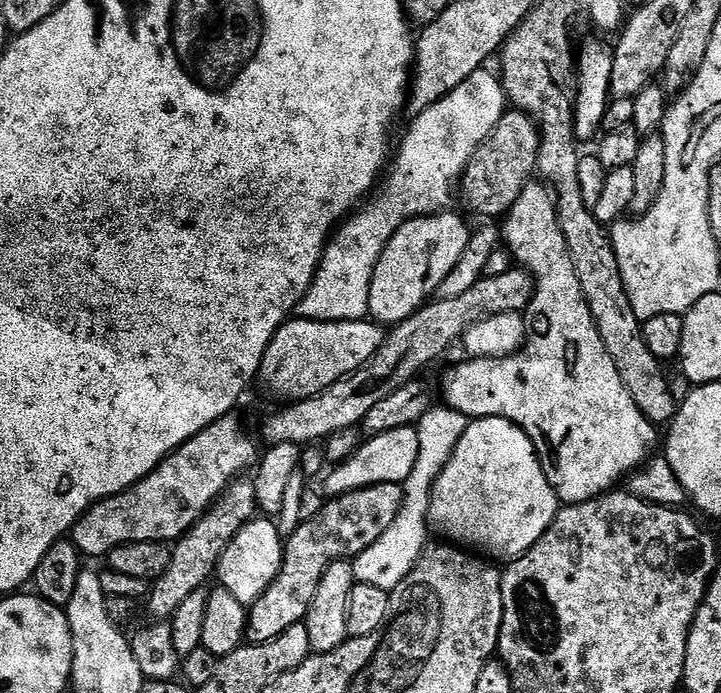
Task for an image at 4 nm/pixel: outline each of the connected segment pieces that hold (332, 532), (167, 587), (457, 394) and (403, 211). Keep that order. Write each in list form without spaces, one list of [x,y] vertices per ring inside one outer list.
[[[379,484],[362,490],[333,496],[318,510],[315,518],[297,523],[292,537],[284,546],[284,561],[280,573],[270,582],[268,589],[248,608],[248,644],[269,644],[274,638],[286,634],[290,626],[301,623],[314,602],[322,574],[336,560],[351,561],[364,553],[398,518],[404,501],[403,484]]]
[[[245,474],[232,482],[231,486],[208,507],[207,514],[181,540],[171,545],[170,566],[166,566],[166,570],[151,585],[150,595],[146,600],[157,621],[171,621],[178,606],[182,606],[182,602],[186,602],[186,598],[190,598],[194,590],[205,587],[209,583],[207,580],[212,580],[217,575],[223,552],[234,542],[235,535],[242,530],[242,526],[257,519],[257,516],[254,482],[251,475]]]
[[[530,182],[522,190],[518,202],[514,202],[514,206],[508,212],[508,215],[503,217],[502,224],[504,224],[504,226],[502,225],[502,240],[508,251],[511,252],[513,261],[519,267],[527,268],[528,273],[532,275],[533,282],[536,283],[536,292],[532,296],[528,311],[523,313],[524,327],[526,329],[524,347],[514,353],[513,356],[507,356],[506,358],[465,359],[465,364],[458,365],[453,370],[452,377],[445,382],[443,403],[469,418],[497,416],[503,420],[509,420],[511,424],[518,425],[527,434],[530,442],[536,448],[540,465],[550,482],[550,486],[556,492],[557,501],[563,502],[565,505],[584,504],[586,501],[595,498],[595,496],[603,496],[605,492],[615,489],[619,485],[616,483],[620,479],[621,483],[653,455],[654,449],[652,447],[655,444],[657,447],[658,444],[658,436],[656,440],[658,428],[657,425],[651,424],[647,420],[642,414],[642,410],[638,410],[638,406],[634,406],[634,398],[630,398],[630,390],[626,390],[626,386],[622,386],[622,378],[618,378],[618,370],[614,370],[614,361],[610,358],[610,354],[606,354],[606,346],[602,346],[602,338],[598,334],[598,326],[590,314],[590,306],[586,302],[586,298],[582,294],[582,286],[578,286],[578,278],[574,274],[574,262],[570,262],[566,238],[560,229],[558,214],[556,213],[556,201],[552,199],[552,193],[544,187],[543,183]]]
[[[481,70],[470,74],[470,78],[466,78],[466,82],[462,82],[462,86],[450,90],[450,94],[446,94],[446,98],[434,102],[434,106],[430,106],[430,110],[418,114],[411,121],[412,125],[409,126],[408,133],[405,134],[404,141],[400,144],[400,153],[397,156],[395,153],[394,163],[391,165],[392,173],[390,173],[390,168],[387,173],[388,181],[386,181],[387,176],[383,181],[384,189],[382,189],[382,184],[379,191],[363,207],[353,211],[333,231],[328,243],[325,244],[314,282],[295,310],[295,315],[299,319],[346,322],[347,320],[363,320],[368,316],[370,282],[374,278],[374,270],[378,266],[390,238],[394,238],[396,231],[406,222],[419,216],[431,216],[433,212],[443,212],[451,205],[448,203],[452,200],[452,192],[454,196],[454,189],[459,185],[470,158],[474,158],[478,149],[488,141],[494,126],[498,126],[498,122],[504,117],[506,97],[503,83],[498,79],[495,71],[492,71],[493,73],[488,71]]]

